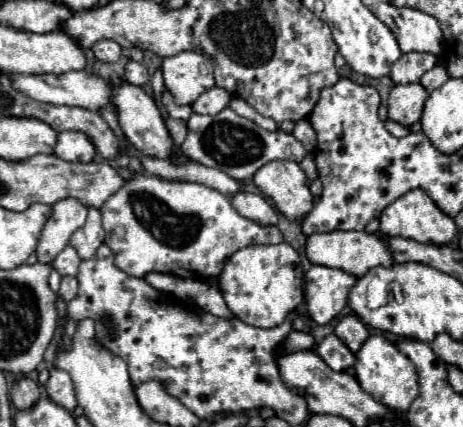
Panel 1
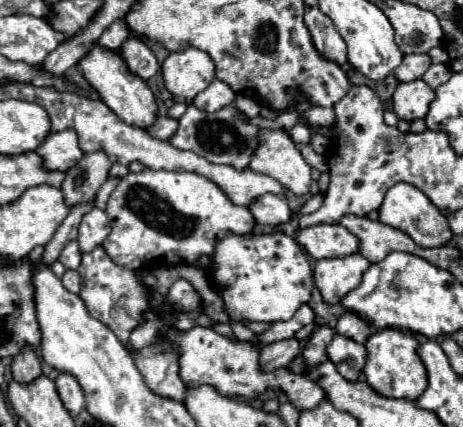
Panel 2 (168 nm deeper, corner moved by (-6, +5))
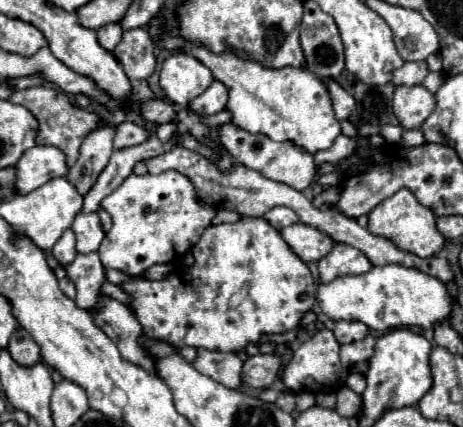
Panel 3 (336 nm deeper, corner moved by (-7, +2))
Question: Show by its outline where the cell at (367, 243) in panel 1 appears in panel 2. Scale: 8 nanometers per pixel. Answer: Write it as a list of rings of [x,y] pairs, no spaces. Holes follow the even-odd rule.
[[[317,224],[309,228],[301,228],[297,232],[297,242],[315,260],[349,256],[359,250],[357,238],[339,224]]]

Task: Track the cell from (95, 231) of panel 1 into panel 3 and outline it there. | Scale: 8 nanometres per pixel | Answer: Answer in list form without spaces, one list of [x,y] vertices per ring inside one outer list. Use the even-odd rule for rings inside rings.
[[[78,213],[72,223],[72,231],[76,233],[78,253],[98,251],[104,239],[104,229],[102,229],[98,213]]]

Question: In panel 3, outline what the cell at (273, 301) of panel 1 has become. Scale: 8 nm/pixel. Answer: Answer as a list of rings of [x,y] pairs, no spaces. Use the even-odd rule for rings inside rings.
[[[244,217],[238,223],[208,227],[194,249],[194,265],[190,269],[174,271],[162,281],[132,277],[122,289],[134,297],[130,307],[142,323],[146,337],[168,341],[176,347],[190,345],[214,351],[240,351],[248,343],[258,343],[264,333],[292,331],[316,301],[316,285],[310,269],[262,217]]]

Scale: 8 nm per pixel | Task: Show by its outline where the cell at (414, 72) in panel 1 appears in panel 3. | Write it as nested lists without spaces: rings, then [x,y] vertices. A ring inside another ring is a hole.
[[[408,61],[392,73],[394,85],[420,85],[428,75],[426,61]]]

